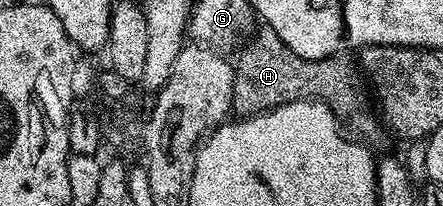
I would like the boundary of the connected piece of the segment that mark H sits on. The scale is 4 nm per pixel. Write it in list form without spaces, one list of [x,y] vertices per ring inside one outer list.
[[[266,25],[256,30],[241,52],[243,53],[239,59],[236,58],[234,64],[235,86],[232,87],[232,112],[236,116],[257,116],[277,109],[287,102],[312,100],[318,97],[324,100],[338,119],[345,120],[346,117],[355,132],[376,131],[378,118],[375,113],[373,118],[373,113],[369,110],[371,97],[367,92],[366,82],[360,72],[349,77],[349,65],[345,59],[337,57],[325,57],[321,60],[303,59],[285,45],[273,28]]]

